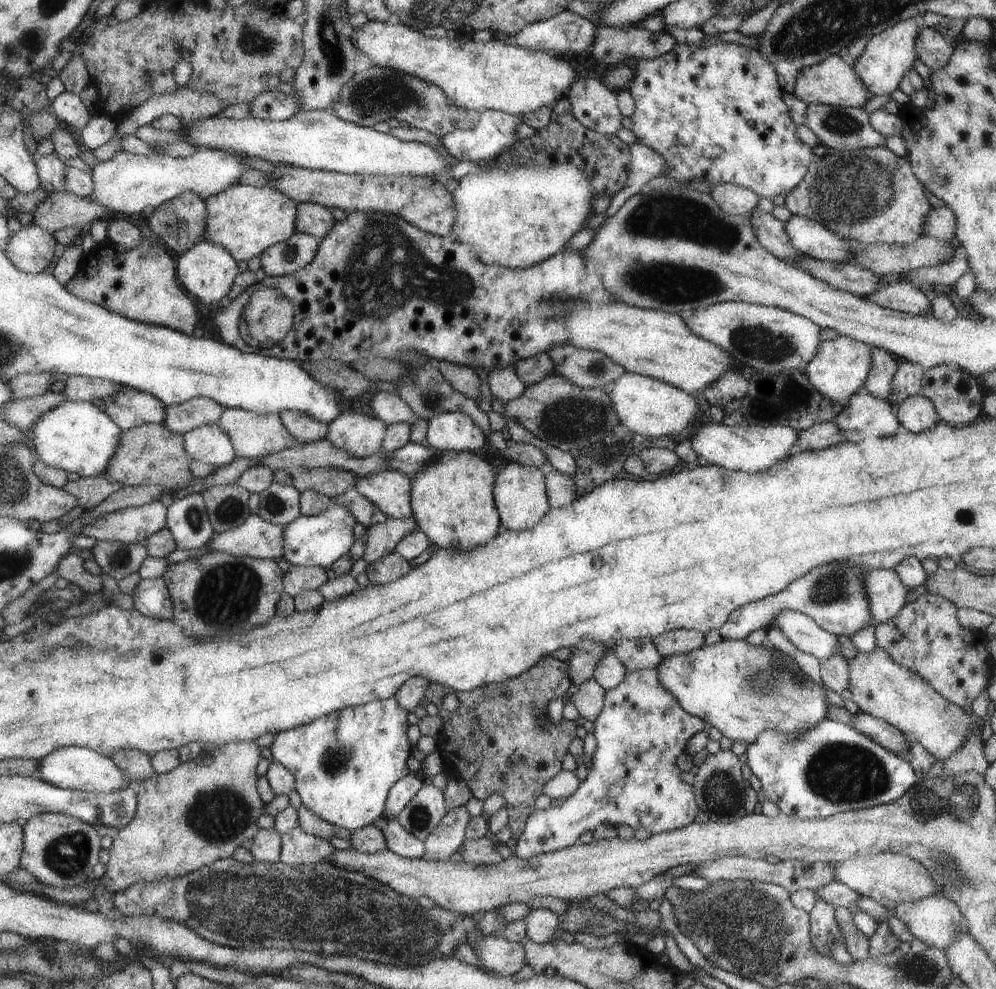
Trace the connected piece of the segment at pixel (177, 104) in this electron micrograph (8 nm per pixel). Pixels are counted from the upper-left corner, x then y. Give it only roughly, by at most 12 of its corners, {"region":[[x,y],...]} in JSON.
{"region":[[180,86],[151,94],[120,120],[108,144],[93,151],[99,163],[124,151],[126,136],[164,114],[181,124],[226,108],[214,94]]}

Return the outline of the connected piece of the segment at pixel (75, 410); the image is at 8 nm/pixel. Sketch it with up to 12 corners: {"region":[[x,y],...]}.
{"region":[[92,401],[32,429],[42,462],[102,476],[125,430]]}

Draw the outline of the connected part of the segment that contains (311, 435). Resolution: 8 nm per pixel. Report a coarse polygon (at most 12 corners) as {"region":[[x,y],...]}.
{"region":[[286,410],[279,417],[301,442],[326,439],[328,422]]}

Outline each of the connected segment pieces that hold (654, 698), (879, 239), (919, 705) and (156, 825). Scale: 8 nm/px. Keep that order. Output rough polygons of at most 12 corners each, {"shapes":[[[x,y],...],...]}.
{"shapes":[[[656,668],[627,671],[594,720],[589,775],[533,812],[514,855],[602,822],[694,822],[676,756],[709,727]],[[886,146],[828,152],[785,196],[842,238],[912,244],[932,202]],[[876,646],[847,661],[851,700],[936,759],[974,713]],[[255,740],[129,784],[115,894],[231,857],[265,803]]]}

